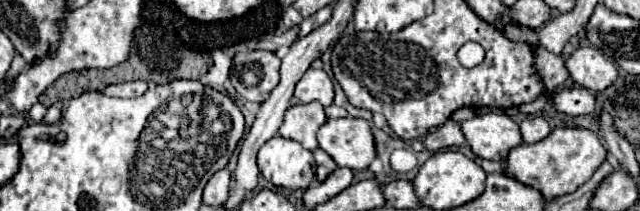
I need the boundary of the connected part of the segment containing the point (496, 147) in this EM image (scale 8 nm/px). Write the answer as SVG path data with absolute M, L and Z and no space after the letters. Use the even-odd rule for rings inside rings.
M475 115L461 123L461 129L473 153L483 159L505 161L507 153L523 143L519 125L507 115Z

